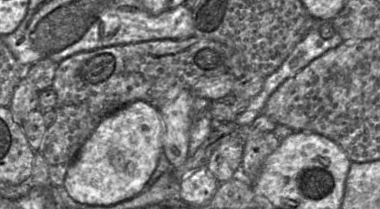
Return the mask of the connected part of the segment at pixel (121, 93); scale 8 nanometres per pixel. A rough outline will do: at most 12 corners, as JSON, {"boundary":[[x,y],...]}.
{"boundary":[[192,36],[108,46],[56,66],[39,152],[64,185],[81,146],[134,101],[161,108],[228,49]]}

